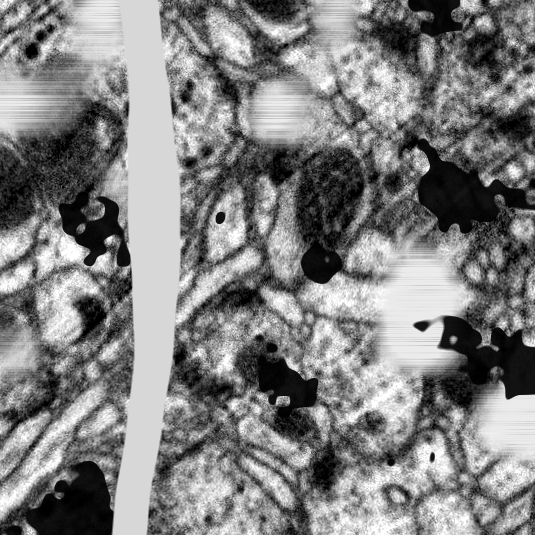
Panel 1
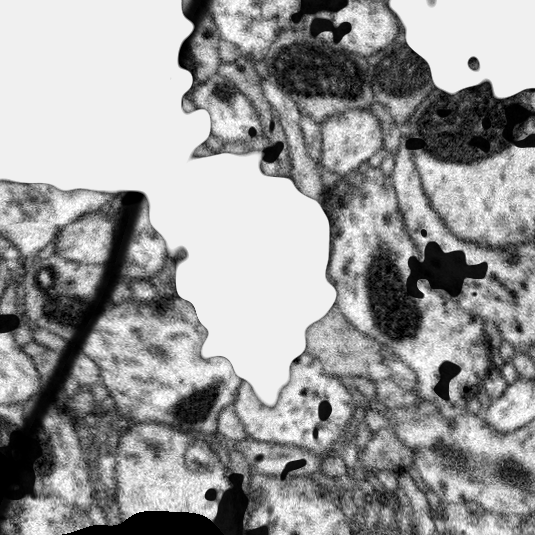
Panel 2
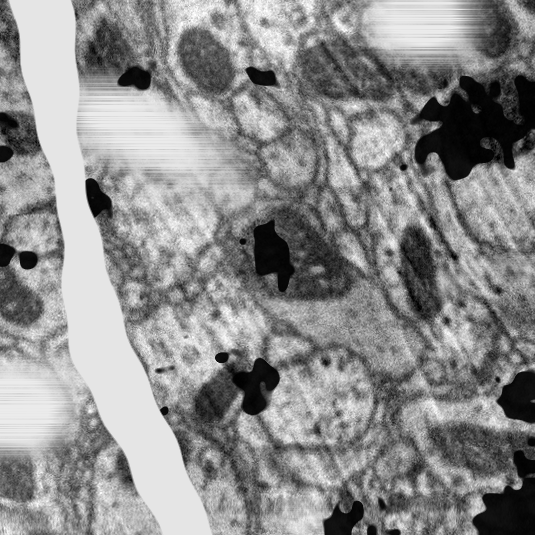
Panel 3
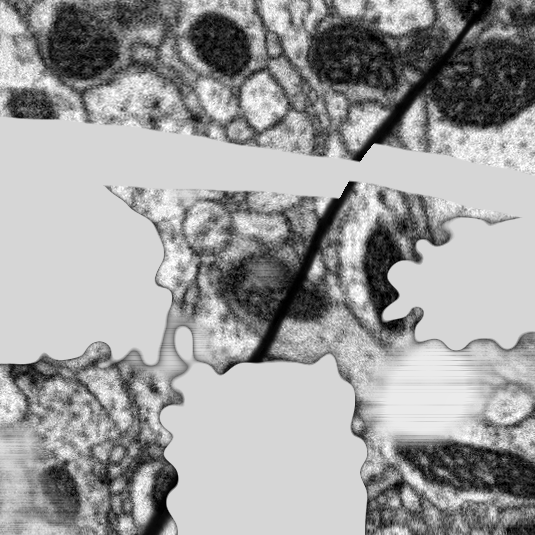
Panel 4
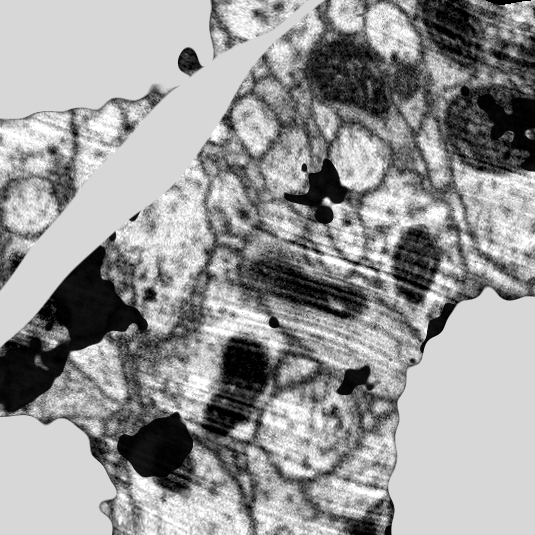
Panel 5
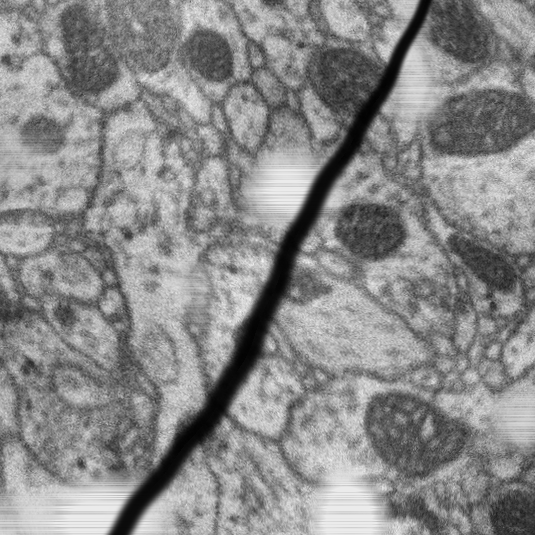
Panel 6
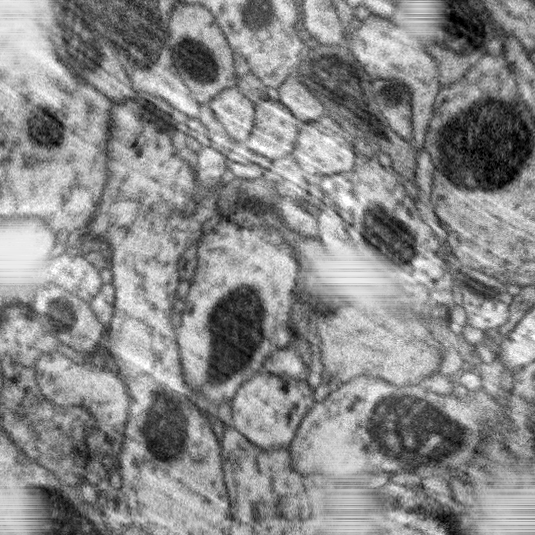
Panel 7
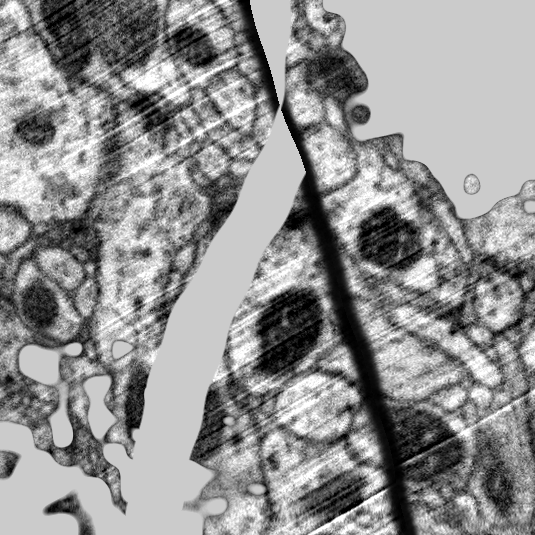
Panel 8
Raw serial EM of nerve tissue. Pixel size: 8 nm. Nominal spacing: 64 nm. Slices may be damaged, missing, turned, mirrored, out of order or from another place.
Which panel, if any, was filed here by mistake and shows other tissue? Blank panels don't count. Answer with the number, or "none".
1

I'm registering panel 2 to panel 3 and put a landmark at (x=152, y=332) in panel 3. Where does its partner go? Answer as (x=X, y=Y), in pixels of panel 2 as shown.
(x=108, y=332)

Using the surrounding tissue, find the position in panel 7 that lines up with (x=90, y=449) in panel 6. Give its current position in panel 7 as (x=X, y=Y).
(x=64, y=435)

